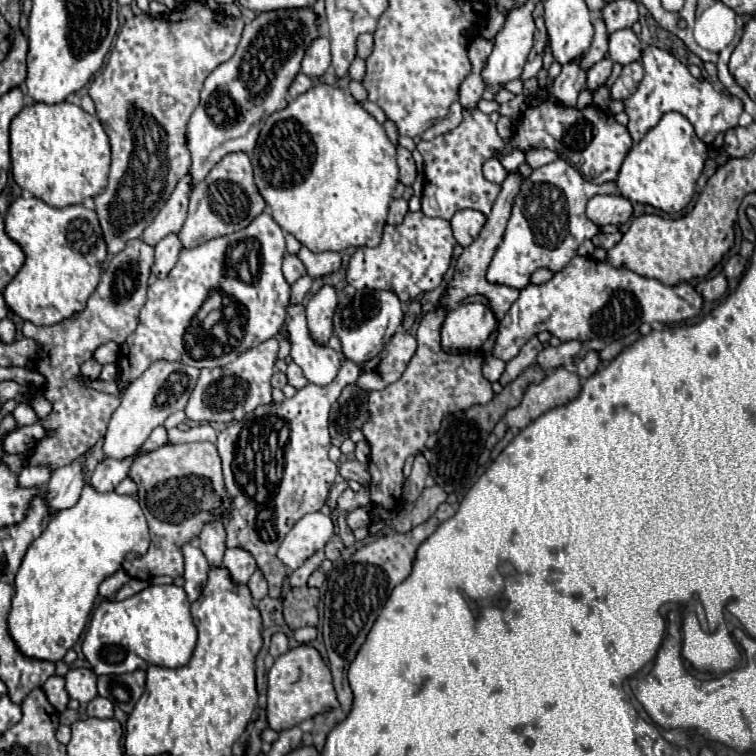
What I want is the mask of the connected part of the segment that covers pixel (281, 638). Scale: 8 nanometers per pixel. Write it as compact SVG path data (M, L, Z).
M277 632L271 636L271 648L269 648L269 654L271 656L281 656L289 650L289 642L287 642L287 636L283 632Z

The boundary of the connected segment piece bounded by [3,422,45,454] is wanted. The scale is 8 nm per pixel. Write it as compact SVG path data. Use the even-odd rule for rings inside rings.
M35 422L33 426L25 426L10 432L3 444L3 450L7 454L21 454L27 448L31 448L41 436L43 436L43 428L39 426L39 422Z

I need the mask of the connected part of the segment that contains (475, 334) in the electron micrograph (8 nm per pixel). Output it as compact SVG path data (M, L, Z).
M459 304L441 328L441 344L447 352L477 352L495 330L497 318L485 304Z

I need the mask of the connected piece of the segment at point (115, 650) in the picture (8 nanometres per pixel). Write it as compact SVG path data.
M175 584L149 586L123 602L103 600L93 612L83 640L83 654L89 660L93 672L101 676L147 670L149 666L185 666L197 642L197 628L193 624L189 606L191 604L185 590Z

